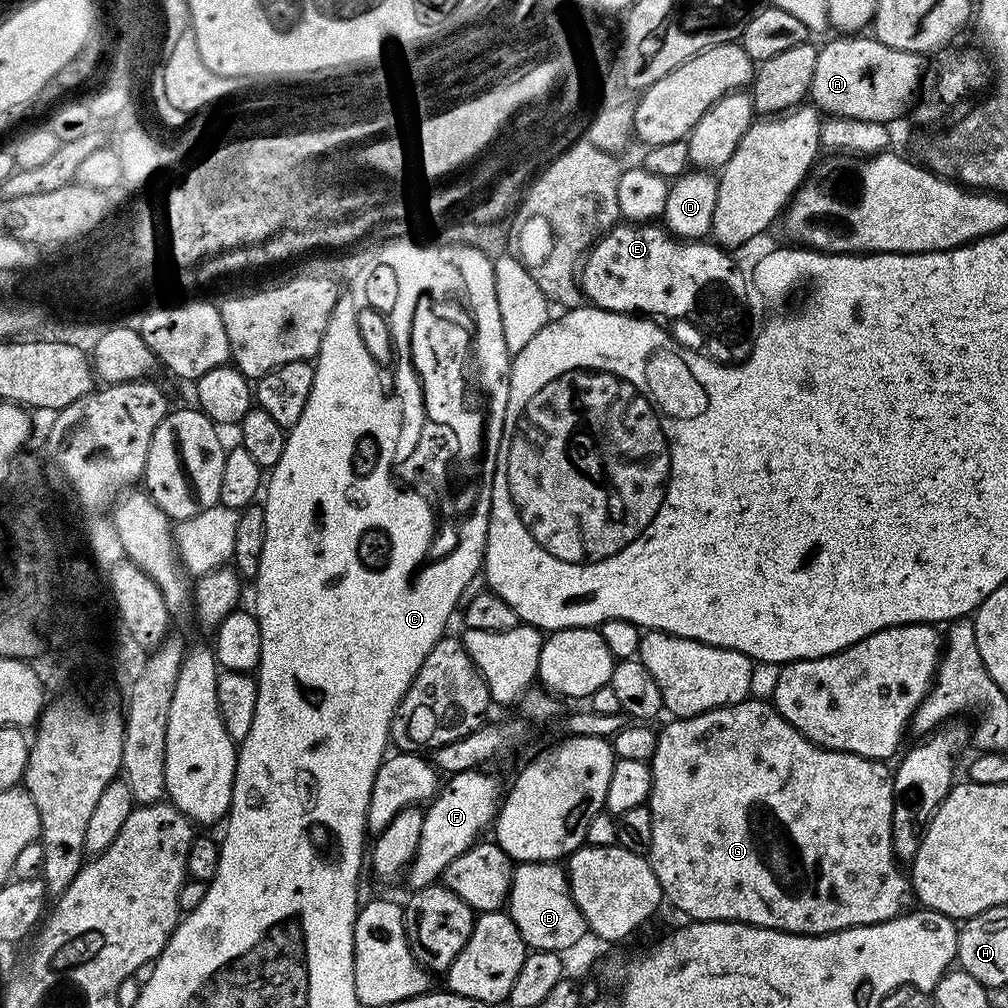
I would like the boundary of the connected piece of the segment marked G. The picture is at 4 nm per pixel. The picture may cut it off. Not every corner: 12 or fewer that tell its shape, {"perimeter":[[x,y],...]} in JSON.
{"perimeter":[[755,698],[669,721],[646,859],[689,921],[881,924],[893,769]]}

